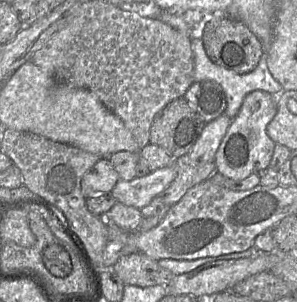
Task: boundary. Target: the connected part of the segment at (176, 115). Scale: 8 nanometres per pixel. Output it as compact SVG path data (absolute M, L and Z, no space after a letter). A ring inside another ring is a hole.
M181 97L168 103L154 117L149 142L162 147L173 159L187 155L205 123Z

